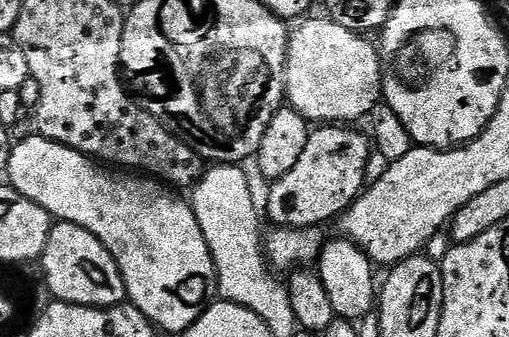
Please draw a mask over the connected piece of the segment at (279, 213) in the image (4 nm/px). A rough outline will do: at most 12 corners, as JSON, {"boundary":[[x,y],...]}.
{"boundary":[[309,131],[268,192],[281,228],[343,217],[364,191],[370,140]]}

